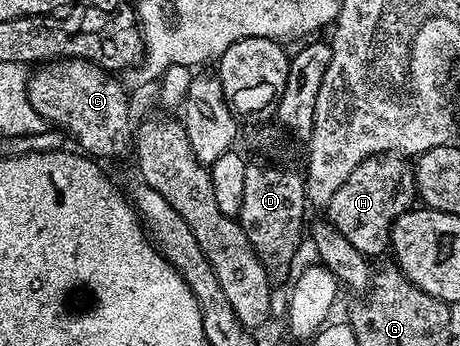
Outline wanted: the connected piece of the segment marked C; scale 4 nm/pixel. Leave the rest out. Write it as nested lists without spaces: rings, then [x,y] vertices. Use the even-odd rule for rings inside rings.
[[[52,60],[44,62],[27,77],[27,97],[41,114],[48,125],[56,124],[63,132],[68,132],[86,155],[92,158],[99,156],[119,156],[130,149],[133,144],[133,122],[131,124],[131,108],[127,105],[129,92],[114,75],[108,74],[97,64],[88,60]]]

